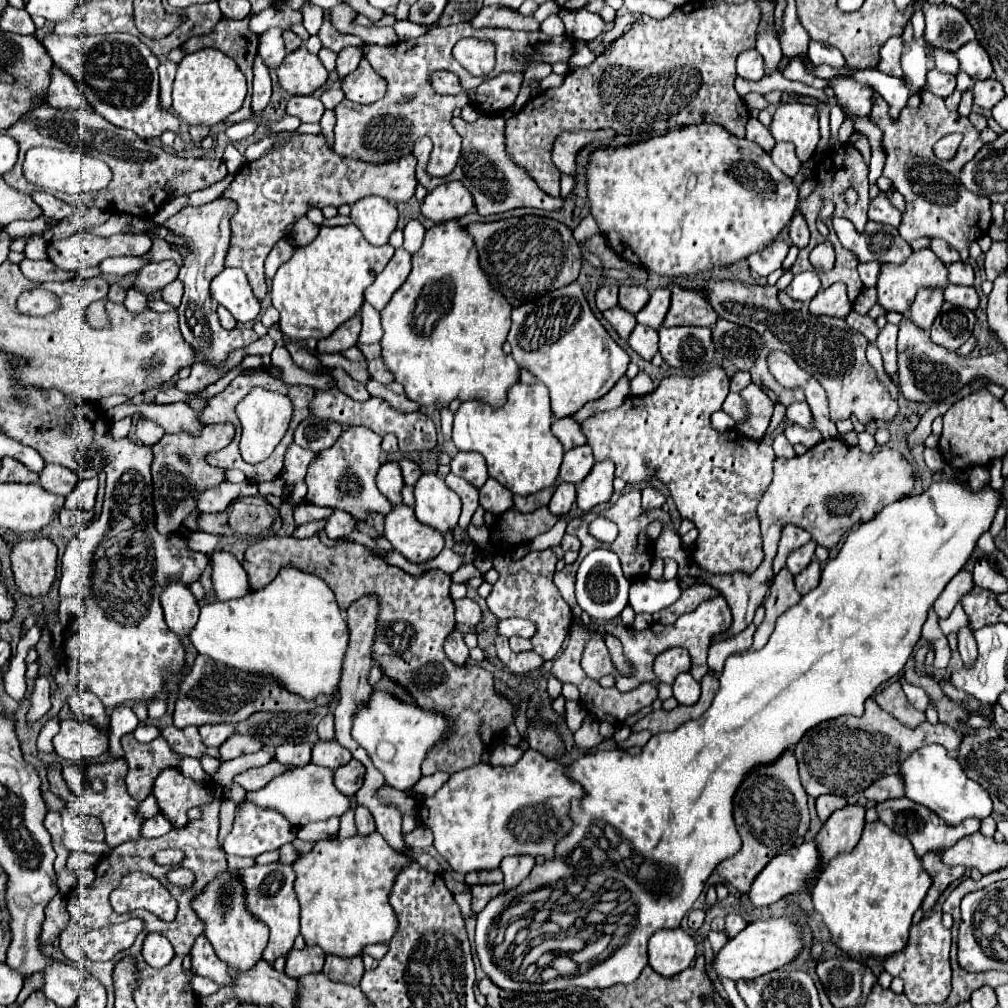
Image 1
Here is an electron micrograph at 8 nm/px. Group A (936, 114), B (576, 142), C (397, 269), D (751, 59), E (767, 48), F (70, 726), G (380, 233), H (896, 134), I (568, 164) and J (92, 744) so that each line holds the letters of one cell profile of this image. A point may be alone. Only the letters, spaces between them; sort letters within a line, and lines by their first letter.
A H
B I
C
D
E
F J
G

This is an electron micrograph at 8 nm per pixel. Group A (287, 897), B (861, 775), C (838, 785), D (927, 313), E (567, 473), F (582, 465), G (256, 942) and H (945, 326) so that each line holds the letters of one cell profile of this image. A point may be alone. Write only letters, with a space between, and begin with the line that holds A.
A
B C
D
E F
G
H

